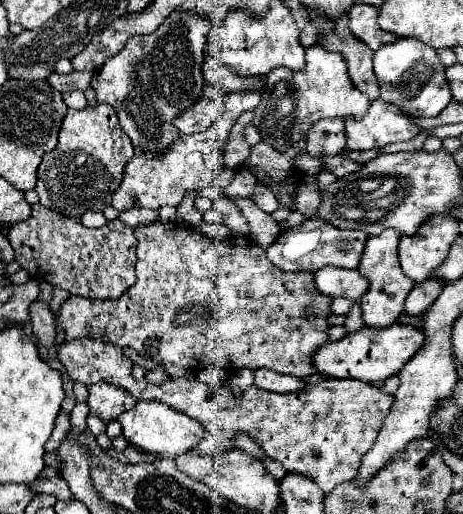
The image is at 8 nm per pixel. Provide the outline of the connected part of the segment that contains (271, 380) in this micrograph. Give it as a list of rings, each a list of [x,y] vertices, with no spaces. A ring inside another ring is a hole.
[[[258,369],[254,375],[254,385],[266,391],[300,391],[304,389],[304,383],[300,383],[298,377],[294,375],[282,375],[276,371],[268,371],[268,369]]]

